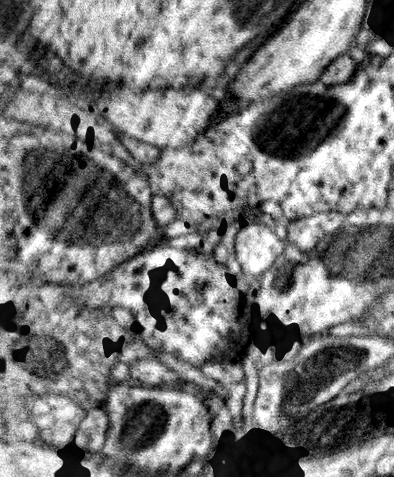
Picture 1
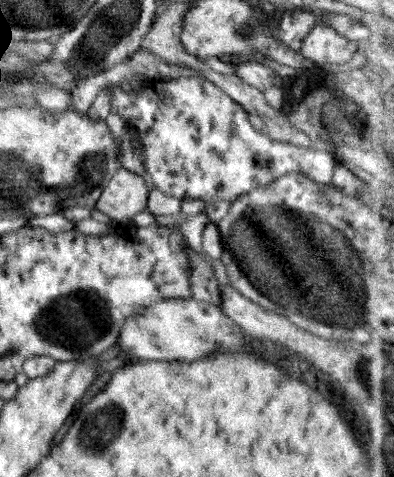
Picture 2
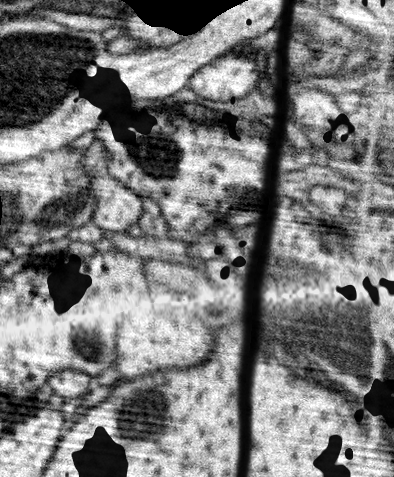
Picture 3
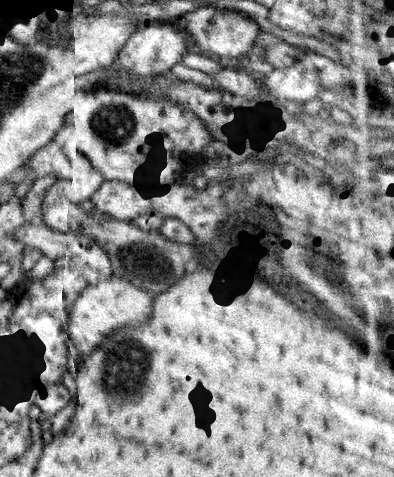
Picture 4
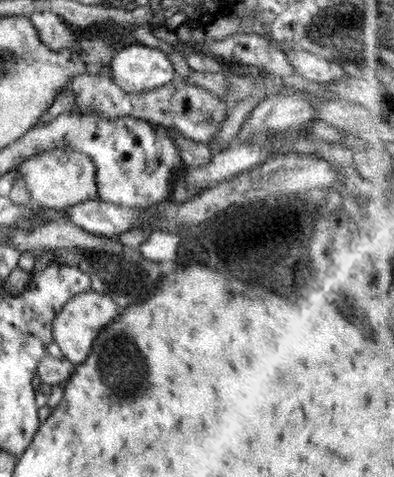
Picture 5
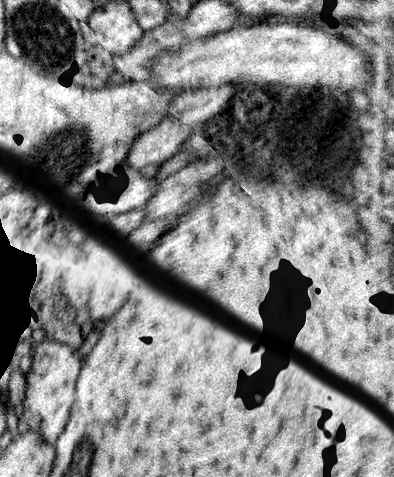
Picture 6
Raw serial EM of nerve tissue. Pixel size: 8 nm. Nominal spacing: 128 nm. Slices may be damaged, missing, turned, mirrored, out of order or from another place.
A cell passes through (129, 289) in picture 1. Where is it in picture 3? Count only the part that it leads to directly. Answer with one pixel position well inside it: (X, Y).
(198, 170)

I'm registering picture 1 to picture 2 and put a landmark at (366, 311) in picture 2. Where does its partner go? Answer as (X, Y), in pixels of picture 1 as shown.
(7, 156)

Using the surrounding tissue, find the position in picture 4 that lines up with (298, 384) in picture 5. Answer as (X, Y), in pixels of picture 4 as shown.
(289, 377)

